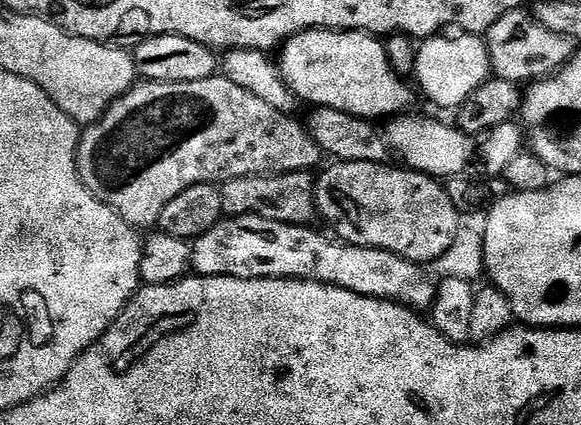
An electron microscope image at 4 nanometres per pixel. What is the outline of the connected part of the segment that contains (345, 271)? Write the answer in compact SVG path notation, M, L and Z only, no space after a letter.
M224 216L222 221L209 227L205 235L195 238L191 245L191 268L201 277L236 277L237 279L290 277L297 281L324 281L327 285L336 285L362 297L395 301L398 305L404 305L406 309L416 311L430 310L435 301L436 282L431 281L432 274L424 266L416 265L414 261L406 261L403 257L393 255L389 251L349 245L346 241L324 233L318 233L315 227L277 223L273 219Z

